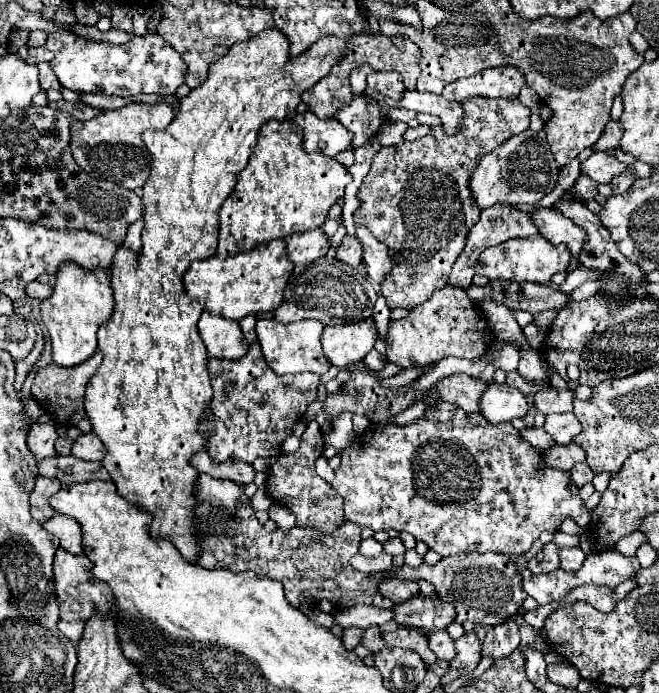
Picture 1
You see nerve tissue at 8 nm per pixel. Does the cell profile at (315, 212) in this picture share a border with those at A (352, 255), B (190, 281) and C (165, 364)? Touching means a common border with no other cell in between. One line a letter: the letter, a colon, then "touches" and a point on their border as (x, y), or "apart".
A: apart
B: touches (248, 250)
C: touches (240, 172)

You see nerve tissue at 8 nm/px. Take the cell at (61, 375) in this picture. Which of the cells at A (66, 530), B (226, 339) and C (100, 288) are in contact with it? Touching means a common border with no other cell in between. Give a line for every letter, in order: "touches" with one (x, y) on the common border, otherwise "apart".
A: apart
B: apart
C: touches (74, 365)

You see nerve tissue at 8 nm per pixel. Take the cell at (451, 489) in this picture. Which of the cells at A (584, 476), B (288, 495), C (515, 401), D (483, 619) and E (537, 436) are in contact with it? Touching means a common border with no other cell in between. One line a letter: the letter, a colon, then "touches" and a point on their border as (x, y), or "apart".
A: touches (573, 480)
B: touches (341, 499)
C: touches (492, 422)
D: touches (478, 552)
E: touches (530, 442)

